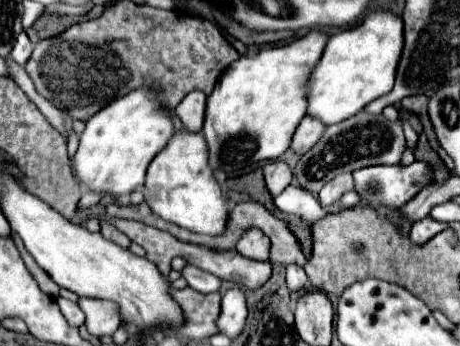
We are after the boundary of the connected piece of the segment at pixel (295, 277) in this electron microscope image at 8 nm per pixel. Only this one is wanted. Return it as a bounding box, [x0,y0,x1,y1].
[286,265,308,291]

